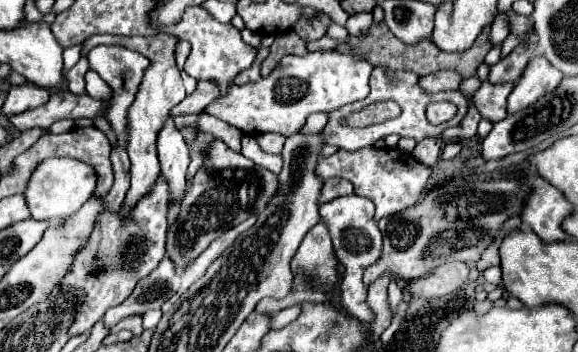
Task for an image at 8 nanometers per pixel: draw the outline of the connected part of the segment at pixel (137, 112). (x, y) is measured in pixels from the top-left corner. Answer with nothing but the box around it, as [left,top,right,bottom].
[83,33,185,217]

